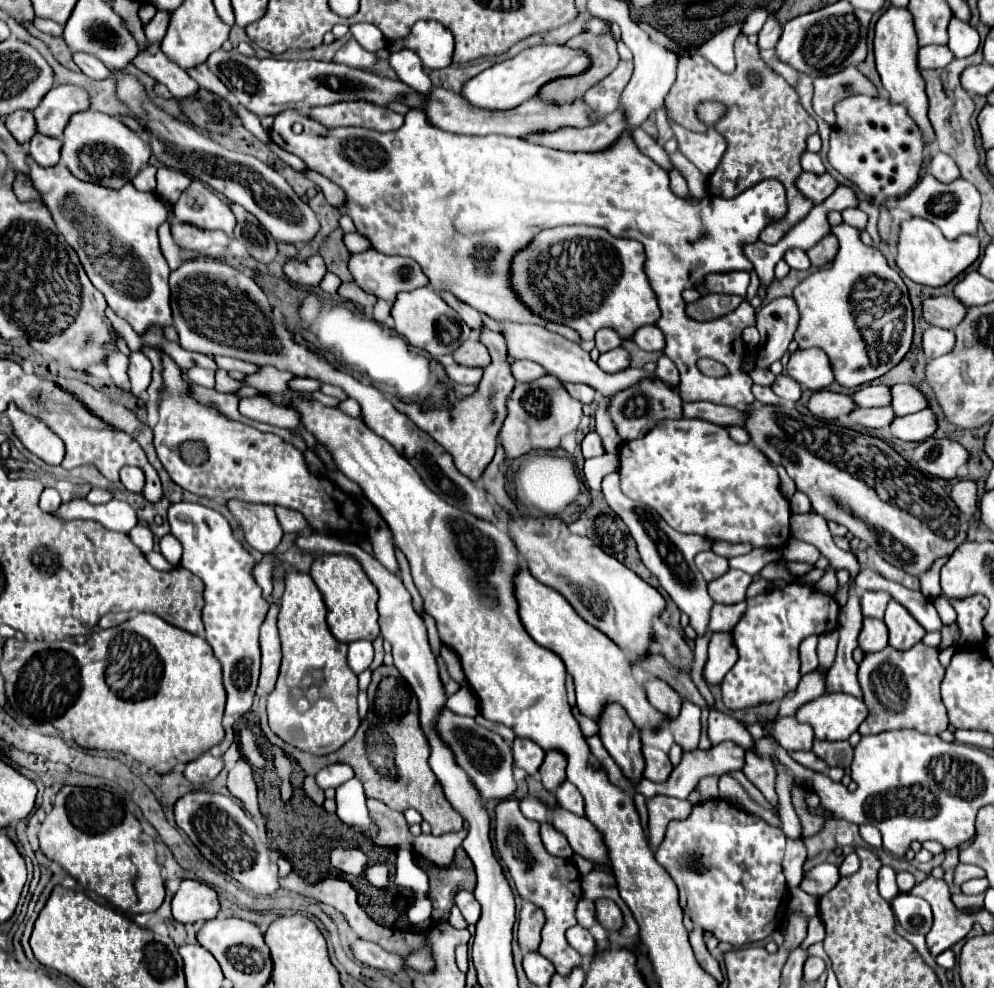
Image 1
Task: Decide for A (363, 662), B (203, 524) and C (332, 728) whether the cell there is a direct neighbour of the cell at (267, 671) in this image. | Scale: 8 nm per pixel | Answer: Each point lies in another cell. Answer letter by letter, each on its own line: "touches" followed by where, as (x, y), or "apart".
A: apart
B: touches (259, 647)
C: touches (281, 652)

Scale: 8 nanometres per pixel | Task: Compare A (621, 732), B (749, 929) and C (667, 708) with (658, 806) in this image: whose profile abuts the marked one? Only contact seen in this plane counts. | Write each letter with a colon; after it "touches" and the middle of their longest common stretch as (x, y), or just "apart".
A: apart
B: touches (671, 822)
C: apart

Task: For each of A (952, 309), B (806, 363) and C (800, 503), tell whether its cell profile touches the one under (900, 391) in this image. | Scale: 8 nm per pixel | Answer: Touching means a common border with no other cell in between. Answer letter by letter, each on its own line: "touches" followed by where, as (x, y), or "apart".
A: apart
B: apart
C: apart

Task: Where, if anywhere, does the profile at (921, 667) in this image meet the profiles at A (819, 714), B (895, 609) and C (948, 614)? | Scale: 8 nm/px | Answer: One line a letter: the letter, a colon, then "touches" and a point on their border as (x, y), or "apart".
A: touches (866, 715)
B: touches (903, 649)
C: apart

